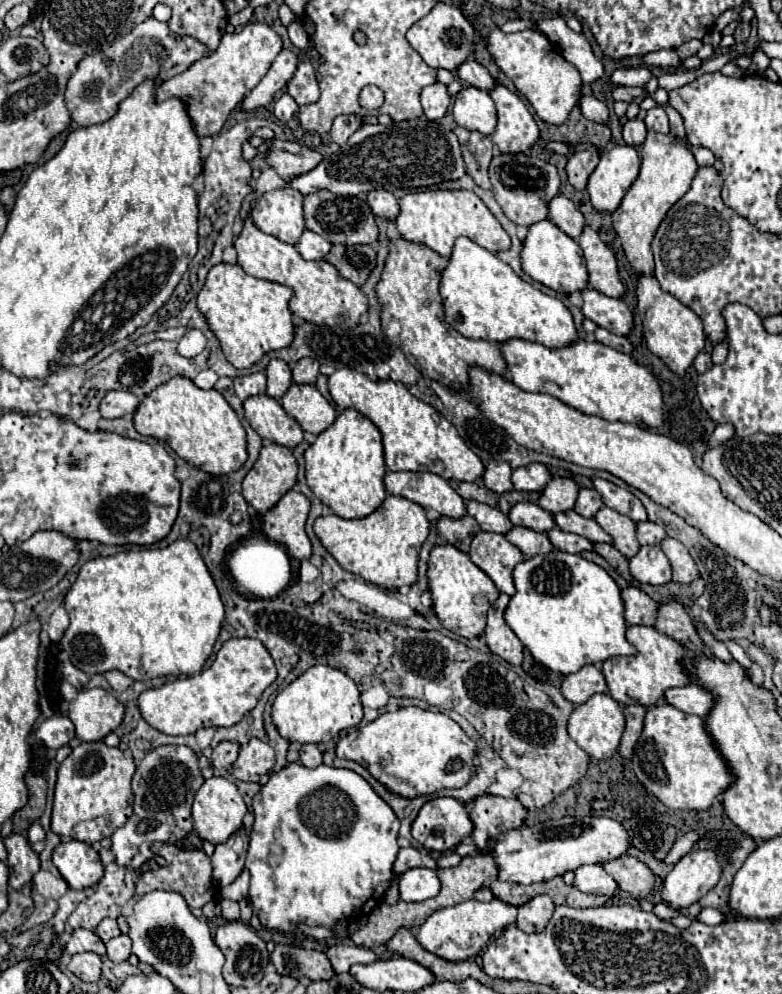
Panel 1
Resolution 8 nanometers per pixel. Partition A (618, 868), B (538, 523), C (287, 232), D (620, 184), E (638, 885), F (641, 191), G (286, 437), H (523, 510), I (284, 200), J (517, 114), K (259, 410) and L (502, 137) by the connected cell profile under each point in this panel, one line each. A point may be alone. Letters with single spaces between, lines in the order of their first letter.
A E
B H
C I
D
F
G K
J L

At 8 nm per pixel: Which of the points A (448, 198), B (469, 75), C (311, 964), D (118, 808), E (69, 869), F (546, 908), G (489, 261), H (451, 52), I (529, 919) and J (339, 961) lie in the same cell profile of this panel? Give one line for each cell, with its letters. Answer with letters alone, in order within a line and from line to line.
A
B
C
D
E
F I
G
H
J

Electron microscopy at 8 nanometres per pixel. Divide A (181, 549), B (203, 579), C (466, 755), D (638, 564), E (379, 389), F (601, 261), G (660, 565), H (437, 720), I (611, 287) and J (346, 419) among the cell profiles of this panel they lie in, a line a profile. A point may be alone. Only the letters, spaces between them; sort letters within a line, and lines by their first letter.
A B
C H
D G
E
F I
J

